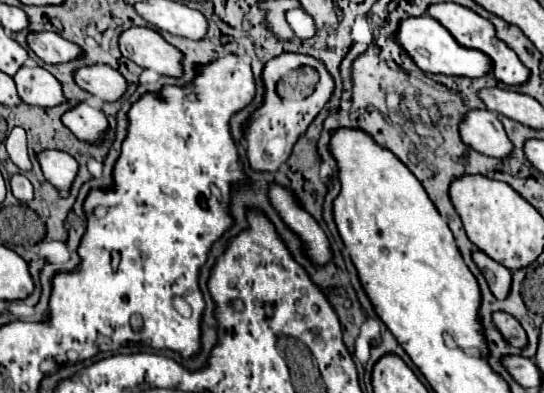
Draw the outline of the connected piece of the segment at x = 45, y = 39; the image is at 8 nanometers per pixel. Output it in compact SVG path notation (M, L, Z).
M32 31L28 33L30 49L44 61L44 63L64 63L80 55L80 47L62 39L54 31Z

